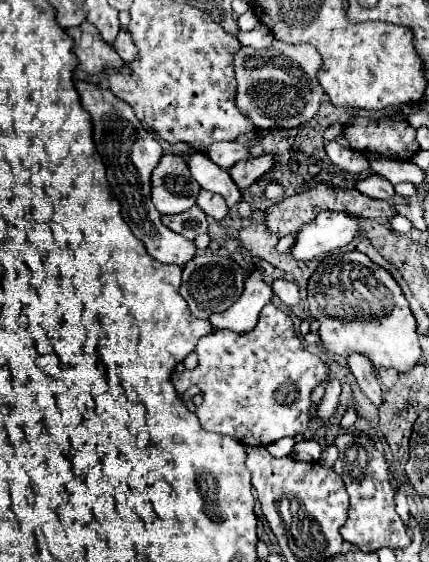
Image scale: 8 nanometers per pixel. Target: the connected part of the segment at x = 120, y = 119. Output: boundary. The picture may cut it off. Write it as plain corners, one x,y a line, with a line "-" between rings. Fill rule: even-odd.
76,81
76,91
80,95
82,107
92,117
94,145
106,165
112,191
122,205
124,221
128,223
132,233
146,245
148,253
156,261
184,267
188,259
196,255
196,245
184,239
182,235
176,235
168,227
164,227
164,223
160,221
160,213
156,211
156,207
152,207
152,201
150,201
150,175
152,175
152,167
156,167
156,163
160,161
162,147
154,139
154,135
148,129
144,129
140,121
136,121
132,107
128,107
128,103
118,99
110,89
100,87
96,83

